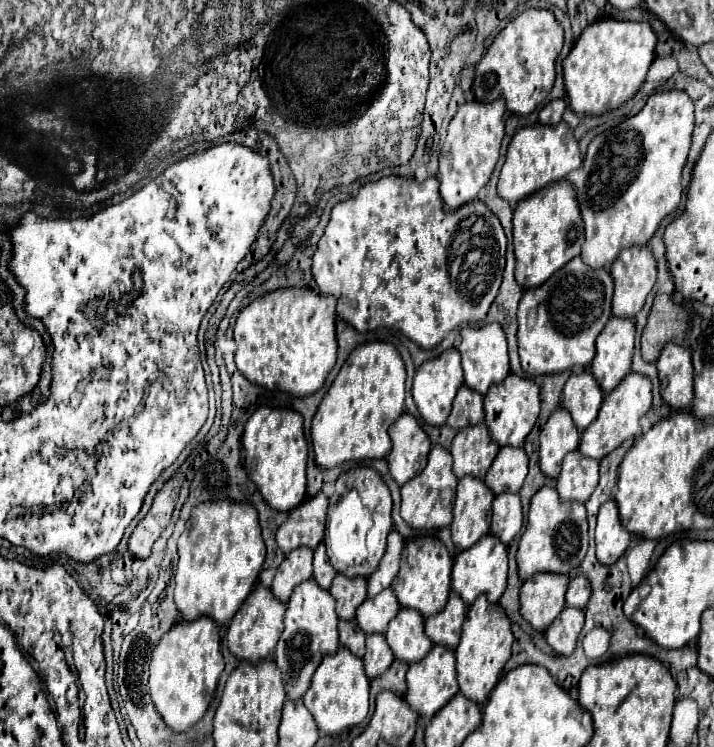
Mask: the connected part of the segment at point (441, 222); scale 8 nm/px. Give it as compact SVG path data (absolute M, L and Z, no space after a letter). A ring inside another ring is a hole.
M390 175L362 185L356 197L332 209L330 223L314 253L312 275L322 295L338 299L338 317L358 331L394 327L422 349L432 349L454 327L486 317L502 281L504 255L504 229L482 201L474 199L452 211L438 193L438 177L428 177L420 183Z

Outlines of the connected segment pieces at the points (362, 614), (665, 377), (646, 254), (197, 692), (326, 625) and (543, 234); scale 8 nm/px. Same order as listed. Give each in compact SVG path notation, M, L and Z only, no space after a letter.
M384 589L382 593L378 593L372 599L366 599L358 609L356 609L356 621L360 625L362 631L366 631L366 635L370 633L384 633L388 623L396 617L398 609L396 609L398 599L394 595L392 589Z
M676 343L664 345L658 361L660 395L672 409L684 409L694 397L692 353Z
M634 245L620 253L610 271L614 277L612 313L616 317L636 317L656 283L656 271L656 259L646 245Z
M210 617L180 621L164 633L150 661L150 695L166 725L174 731L194 727L206 713L222 671L224 659L220 653L218 625Z
M308 579L294 589L284 617L284 631L276 645L276 665L282 671L286 695L290 699L300 699L306 693L312 673L316 671L324 655L336 653L338 649L336 623L338 617L334 613L334 597L328 591L320 589L314 579Z
M558 181L540 189L532 197L520 201L514 209L514 255L516 255L516 281L528 287L540 287L552 273L564 267L572 257L580 255L584 243L584 223L576 201L576 189L570 181Z

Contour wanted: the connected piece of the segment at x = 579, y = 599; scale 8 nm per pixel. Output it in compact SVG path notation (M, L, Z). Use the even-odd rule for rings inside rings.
M578 573L576 577L570 579L570 585L568 585L568 593L566 593L566 605L568 607L578 607L578 609L584 609L588 599L592 595L592 585L590 581Z

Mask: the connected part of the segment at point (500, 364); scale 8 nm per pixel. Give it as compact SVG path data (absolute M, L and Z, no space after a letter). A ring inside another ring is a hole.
M496 323L476 327L476 329L474 327L464 327L460 331L460 343L458 343L456 349L462 355L462 369L464 369L466 387L478 391L480 395L486 395L490 385L496 385L500 381L504 381L504 377L510 373L504 329L500 325L496 325Z

